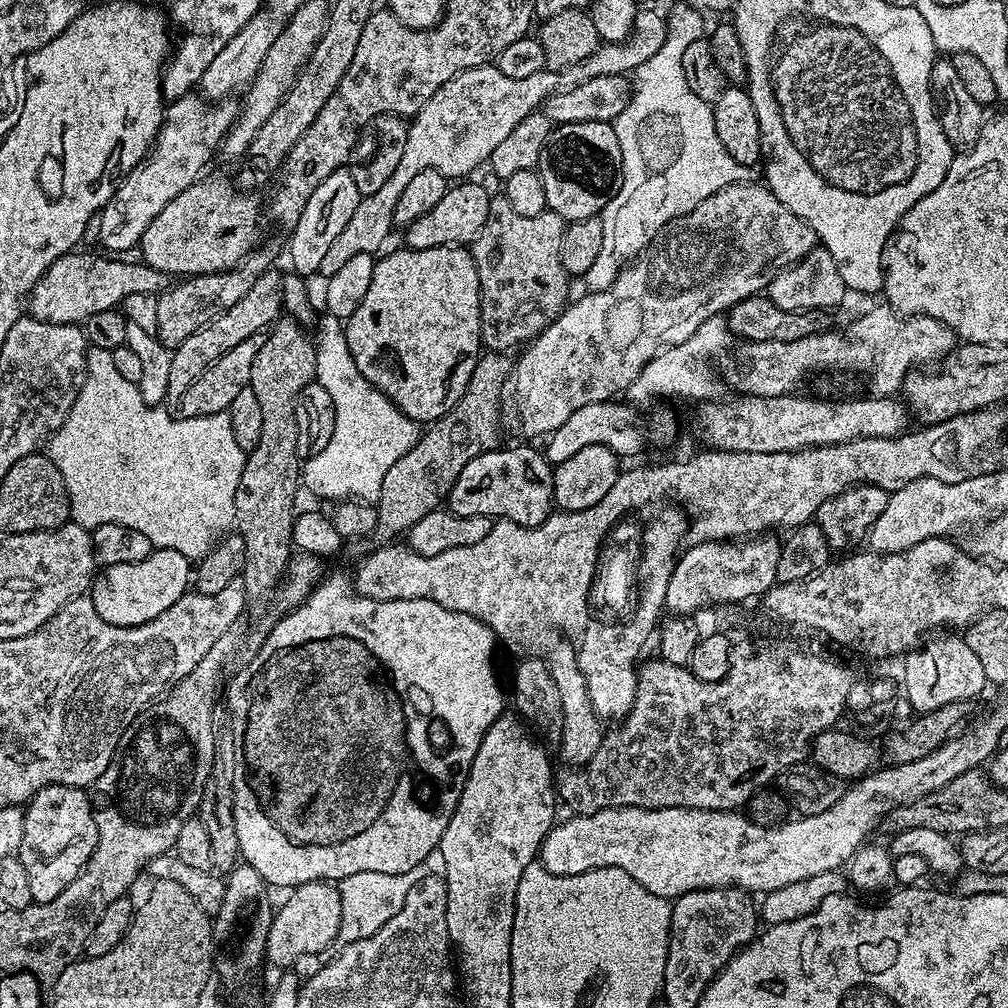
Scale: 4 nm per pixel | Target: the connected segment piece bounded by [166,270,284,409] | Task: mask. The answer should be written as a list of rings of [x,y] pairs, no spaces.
[[[276,270],[266,271],[262,274],[262,278],[258,278],[258,282],[254,282],[254,287],[248,291],[246,298],[234,302],[230,310],[218,314],[218,318],[214,318],[206,326],[194,330],[194,334],[190,334],[186,342],[171,349],[167,407],[171,409],[176,406],[182,394],[186,393],[186,390],[190,389],[190,386],[201,377],[202,372],[208,366],[213,365],[222,354],[226,354],[238,343],[245,341],[250,334],[271,329],[272,325],[280,319],[283,307],[284,282],[281,273],[276,273]]]

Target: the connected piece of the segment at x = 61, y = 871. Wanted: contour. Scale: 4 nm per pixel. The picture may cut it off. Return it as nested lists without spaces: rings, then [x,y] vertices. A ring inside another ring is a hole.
[[[51,784],[33,794],[24,808],[22,846],[18,853],[26,874],[30,874],[33,901],[41,904],[58,898],[58,894],[89,867],[97,842],[92,801],[85,789]]]

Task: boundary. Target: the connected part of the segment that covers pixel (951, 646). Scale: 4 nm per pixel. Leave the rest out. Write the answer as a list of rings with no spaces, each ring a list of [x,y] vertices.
[[[936,634],[925,639],[919,648],[912,649],[903,657],[904,692],[913,713],[921,714],[938,710],[949,704],[963,705],[964,700],[972,700],[983,688],[988,679],[982,670],[982,662],[970,650],[967,639],[960,634]]]

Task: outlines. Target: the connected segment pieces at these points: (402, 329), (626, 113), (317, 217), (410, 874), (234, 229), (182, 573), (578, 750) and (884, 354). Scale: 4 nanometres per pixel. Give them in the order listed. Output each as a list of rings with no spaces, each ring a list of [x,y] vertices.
[[[447,244],[426,250],[407,246],[401,249],[376,260],[374,279],[366,290],[366,298],[362,298],[358,310],[344,324],[344,333],[358,370],[402,414],[427,426],[445,416],[458,398],[462,398],[466,382],[470,382],[470,374],[474,374],[474,366],[482,355],[480,283],[476,263],[467,247]]]
[[[680,2],[680,5],[672,13],[667,13],[666,19],[668,22],[668,33],[666,34],[666,42],[662,42],[662,50],[658,50],[658,54],[654,54],[654,58],[647,59],[646,62],[642,62],[642,66],[636,68],[630,80],[630,95],[626,110],[622,110],[622,114],[618,114],[618,118],[614,122],[614,127],[618,134],[618,146],[622,150],[622,174],[624,179],[620,181],[620,188],[614,194],[614,198],[610,198],[610,202],[599,215],[602,222],[602,250],[598,250],[598,258],[594,258],[594,266],[590,266],[590,270],[586,270],[582,277],[582,283],[585,284],[585,289],[588,292],[605,292],[618,278],[618,274],[629,267],[632,261],[652,243],[652,239],[660,235],[673,220],[684,216],[690,210],[694,210],[694,206],[706,202],[706,198],[710,198],[710,194],[718,194],[718,190],[722,190],[726,186],[738,184],[749,179],[749,165],[734,162],[734,158],[730,158],[730,154],[726,154],[726,149],[722,147],[722,142],[718,139],[718,130],[714,130],[712,105],[702,102],[702,98],[698,98],[698,94],[694,94],[694,90],[690,90],[690,86],[686,82],[686,73],[682,70],[682,57],[686,54],[686,46],[690,46],[690,42],[699,40],[705,35],[705,17],[697,8],[689,8],[687,3]]]
[[[347,167],[340,168],[314,194],[310,194],[310,202],[306,202],[306,210],[302,210],[302,218],[298,218],[295,228],[291,229],[292,241],[288,244],[288,256],[292,259],[291,271],[301,278],[316,276],[322,266],[322,257],[330,251],[334,238],[342,234],[346,222],[358,210],[361,202],[358,186],[354,186],[354,178]]]
[[[423,863],[412,870],[402,874],[379,874],[373,871],[362,871],[360,874],[352,874],[339,883],[340,901],[342,902],[342,922],[339,926],[339,941],[345,944],[353,944],[362,938],[368,938],[376,933],[402,908],[406,902],[406,896],[411,887],[428,876],[430,870]]]
[[[208,176],[191,184],[142,234],[139,259],[174,278],[205,276],[241,264],[261,243],[260,204],[240,200],[236,188],[224,176]]]
[[[158,548],[142,558],[142,562],[103,569],[93,579],[90,595],[94,610],[98,610],[98,618],[102,618],[102,622],[110,622],[110,626],[137,628],[158,618],[162,610],[170,610],[170,606],[186,595],[189,588],[190,561],[178,550]]]
[[[557,643],[547,653],[546,663],[548,673],[558,686],[558,702],[562,702],[562,726],[558,743],[560,743],[560,756],[568,766],[583,766],[590,762],[602,739],[602,721],[597,716],[594,706],[590,702],[590,690],[586,690],[586,678],[578,670],[576,648],[573,645]]]
[[[891,306],[872,308],[864,312],[852,328],[845,332],[831,330],[820,335],[799,338],[794,342],[757,342],[741,343],[736,352],[736,392],[745,396],[761,396],[762,398],[778,398],[795,393],[796,388],[811,372],[857,372],[868,379],[868,388],[873,397],[892,398],[904,387],[905,378],[910,375],[919,364],[932,364],[943,361],[944,357],[957,347],[958,337],[952,329],[947,328],[929,316],[906,316]]]

